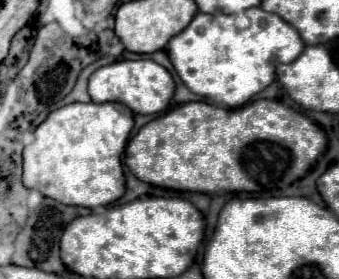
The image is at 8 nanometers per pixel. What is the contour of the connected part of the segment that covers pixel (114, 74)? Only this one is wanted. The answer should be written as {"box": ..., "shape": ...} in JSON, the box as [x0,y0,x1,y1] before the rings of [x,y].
{"box":[88,59,176,115],"shape":[[[150,59],[116,61],[112,65],[100,67],[90,75],[90,83],[88,83],[88,93],[94,103],[116,101],[116,103],[124,103],[134,113],[142,113],[142,115],[154,115],[166,111],[174,95],[174,89],[176,85],[172,75],[162,65]]]}

